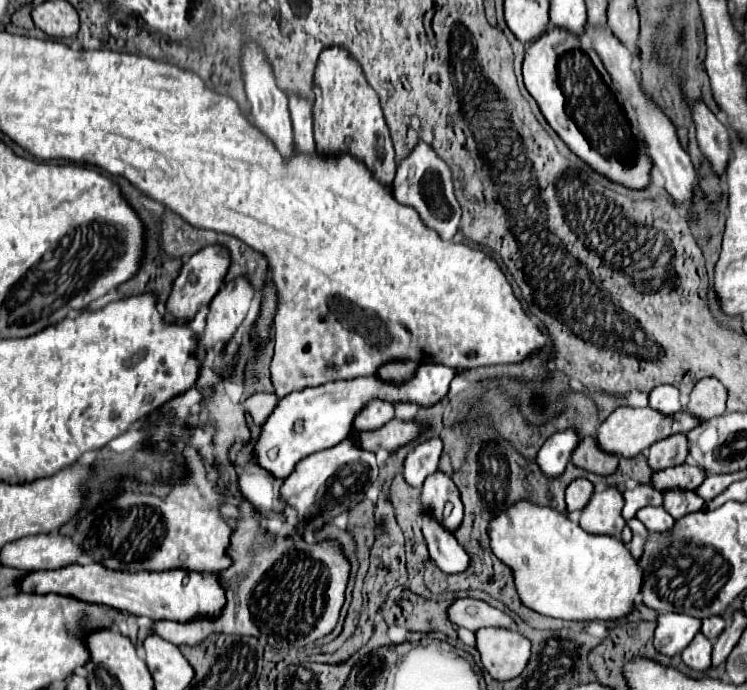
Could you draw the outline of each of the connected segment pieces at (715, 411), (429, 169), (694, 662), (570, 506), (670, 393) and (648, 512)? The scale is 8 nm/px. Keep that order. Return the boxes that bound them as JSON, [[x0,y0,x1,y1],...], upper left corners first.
[[688,377,726,421],[392,143,462,241],[682,633,712,671],[566,479,594,511],[650,385,680,415],[636,507,674,533]]

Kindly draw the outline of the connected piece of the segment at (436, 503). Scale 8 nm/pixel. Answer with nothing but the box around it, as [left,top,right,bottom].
[420,471,464,533]

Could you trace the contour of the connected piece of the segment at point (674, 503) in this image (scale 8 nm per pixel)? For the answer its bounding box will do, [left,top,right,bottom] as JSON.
[662,489,704,519]

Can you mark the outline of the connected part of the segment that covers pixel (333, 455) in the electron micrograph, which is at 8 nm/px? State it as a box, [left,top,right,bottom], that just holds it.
[280,437,378,533]

